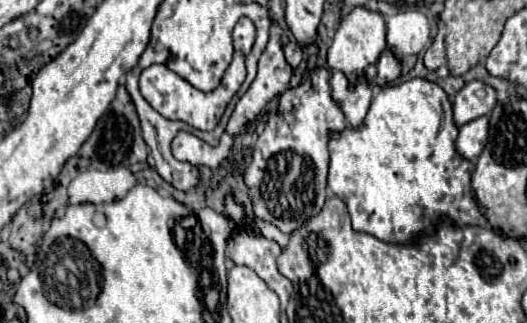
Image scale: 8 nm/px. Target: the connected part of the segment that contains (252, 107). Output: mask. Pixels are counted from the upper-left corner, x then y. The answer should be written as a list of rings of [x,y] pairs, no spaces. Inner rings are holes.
[[[274,22],[272,28],[270,28],[270,42],[268,42],[266,50],[262,52],[262,56],[260,56],[260,60],[258,60],[258,76],[256,76],[256,80],[250,84],[248,92],[238,100],[234,112],[232,112],[230,120],[228,120],[226,132],[228,132],[230,136],[238,136],[238,134],[246,132],[248,126],[252,126],[252,124],[256,122],[258,114],[266,108],[266,104],[268,104],[270,100],[278,98],[278,96],[288,88],[288,82],[290,82],[290,78],[292,78],[292,68],[290,68],[290,64],[288,64],[286,58],[284,58],[282,40],[284,40],[284,30]]]

